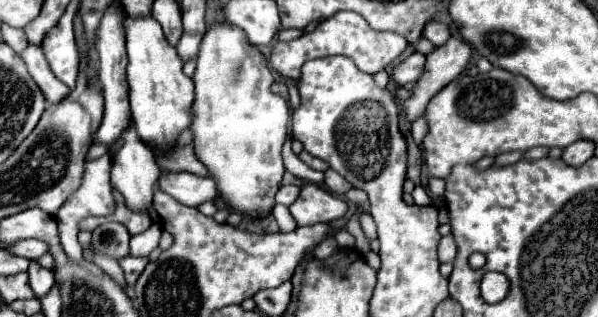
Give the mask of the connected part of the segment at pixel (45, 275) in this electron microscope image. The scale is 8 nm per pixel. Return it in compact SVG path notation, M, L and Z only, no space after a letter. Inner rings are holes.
M34 259L30 261L28 275L30 275L30 287L36 293L36 299L44 297L46 295L46 289L50 289L50 285L54 285L54 273L50 269L40 267Z

